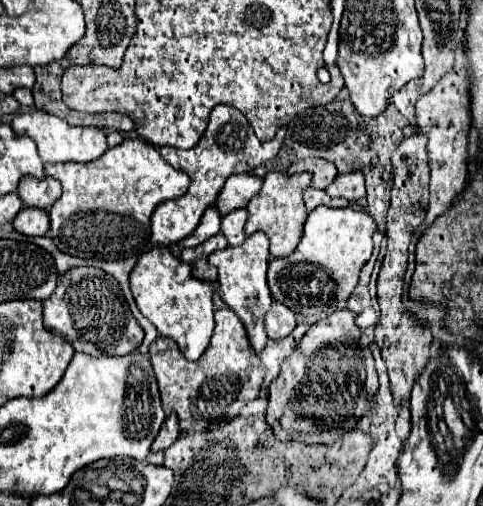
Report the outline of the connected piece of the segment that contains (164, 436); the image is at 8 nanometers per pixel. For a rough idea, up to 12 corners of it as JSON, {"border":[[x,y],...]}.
{"border":[[169,414],[155,442],[167,450],[179,436],[177,414]]}

